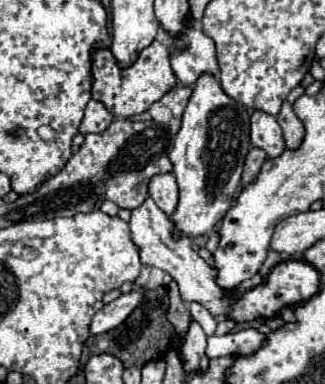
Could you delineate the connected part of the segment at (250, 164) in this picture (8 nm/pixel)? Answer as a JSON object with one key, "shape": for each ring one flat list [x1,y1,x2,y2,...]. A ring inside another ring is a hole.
{"shape":[[251,147,247,157,245,157,245,169,243,169,243,179,241,179,241,185,247,185,247,181,253,181,255,179,255,173,259,173,263,161,267,159,267,153,259,147]]}

